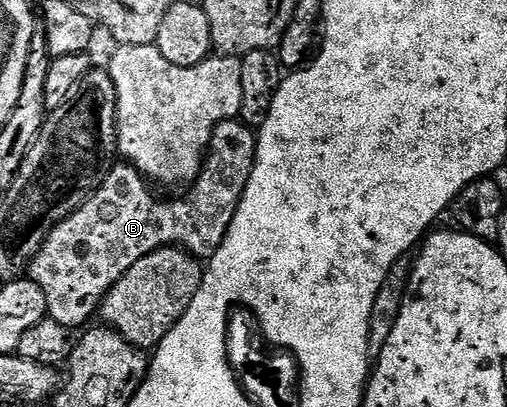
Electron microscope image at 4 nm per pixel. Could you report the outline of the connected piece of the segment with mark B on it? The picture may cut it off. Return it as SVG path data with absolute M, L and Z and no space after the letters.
M243 120L223 121L214 131L212 142L204 158L204 167L191 186L192 194L181 201L159 201L151 193L149 182L144 174L127 163L117 164L108 172L108 178L100 184L98 191L89 197L78 211L74 211L65 221L58 223L38 251L30 266L30 280L38 283L46 295L48 316L66 327L79 330L80 325L87 326L91 317L97 316L104 296L146 255L156 249L176 246L188 250L197 259L207 259L218 251L230 231L230 223L240 206L246 183L250 183L252 169L256 166L257 134Z

